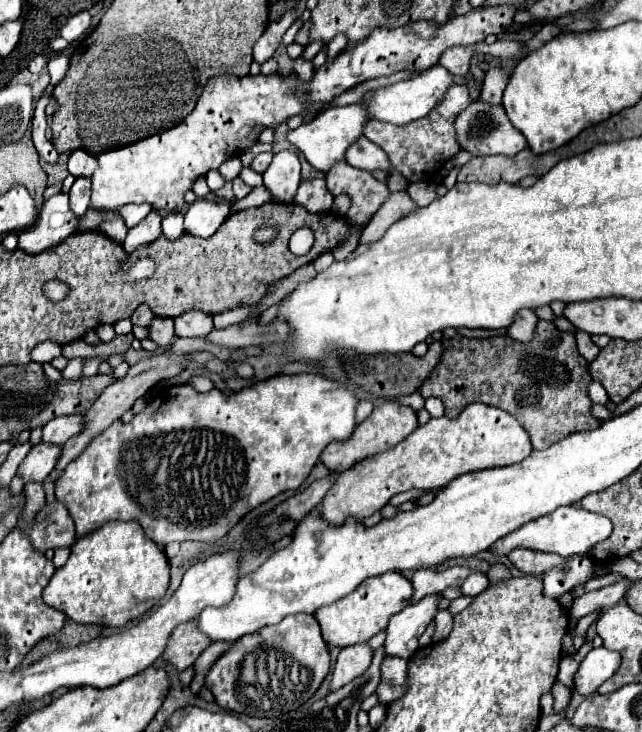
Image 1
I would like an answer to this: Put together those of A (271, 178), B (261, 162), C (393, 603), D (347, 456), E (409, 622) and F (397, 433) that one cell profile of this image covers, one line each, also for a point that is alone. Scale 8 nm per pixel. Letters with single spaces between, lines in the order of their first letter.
A
B
C
D F
E

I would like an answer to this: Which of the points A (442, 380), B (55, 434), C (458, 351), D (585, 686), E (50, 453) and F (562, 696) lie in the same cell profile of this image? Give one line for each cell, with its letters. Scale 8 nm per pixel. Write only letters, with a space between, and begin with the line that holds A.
A C
B
D
E
F

